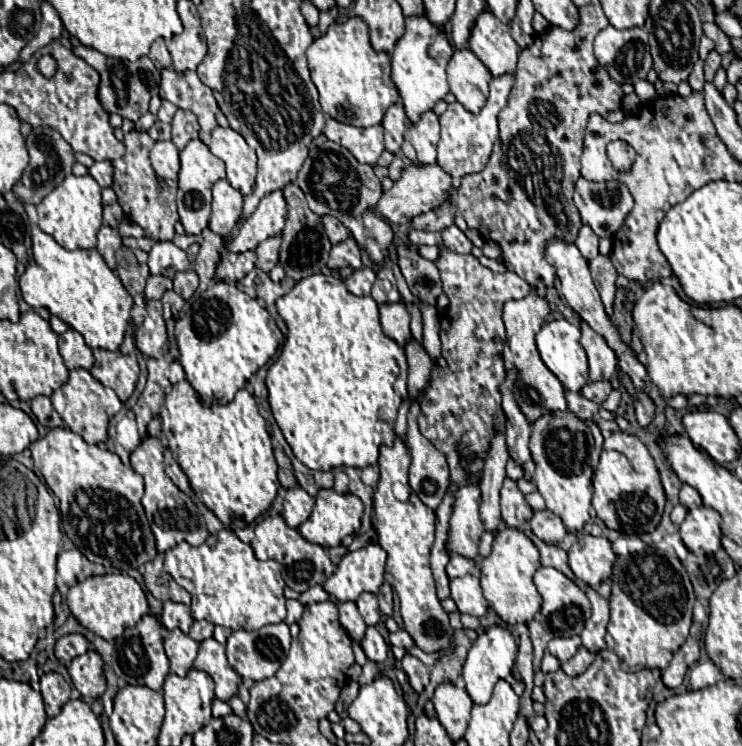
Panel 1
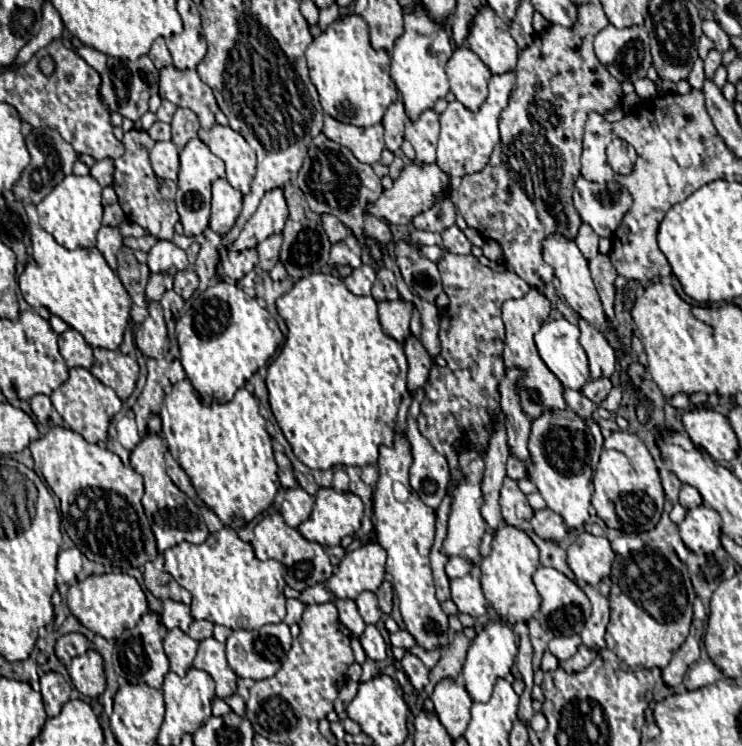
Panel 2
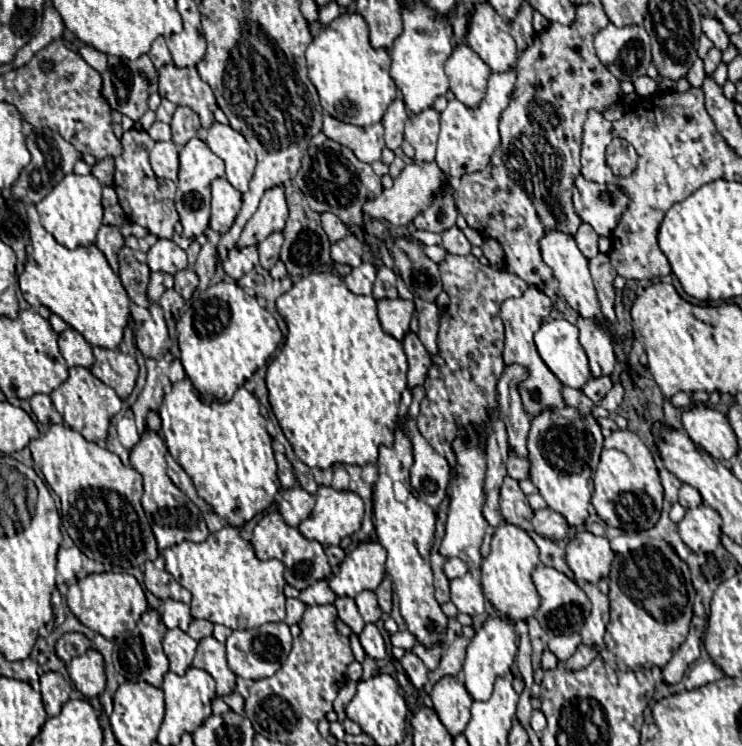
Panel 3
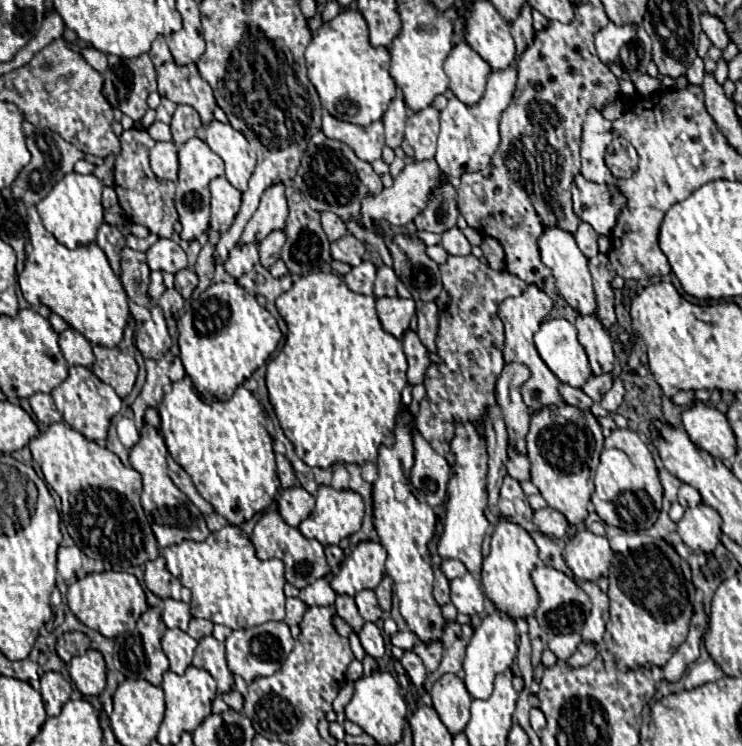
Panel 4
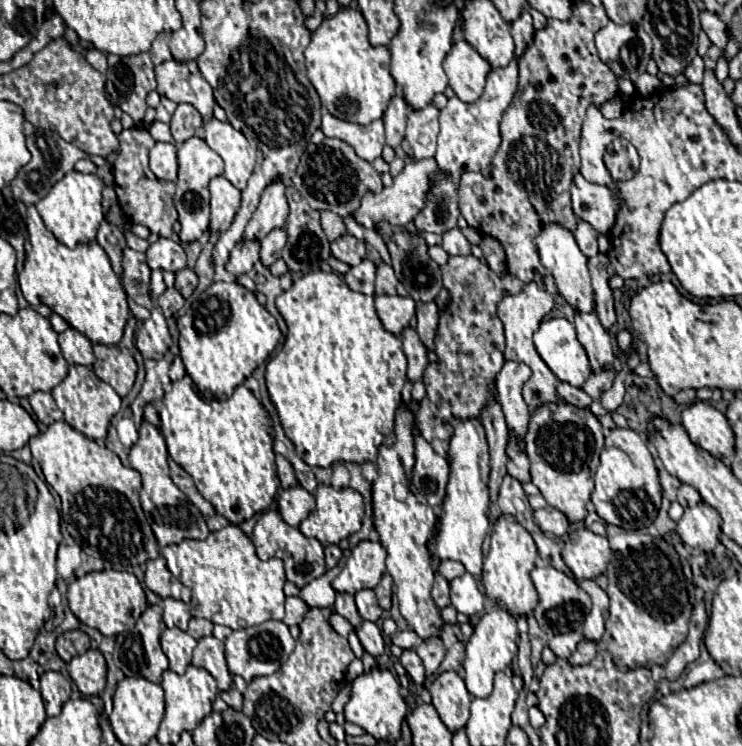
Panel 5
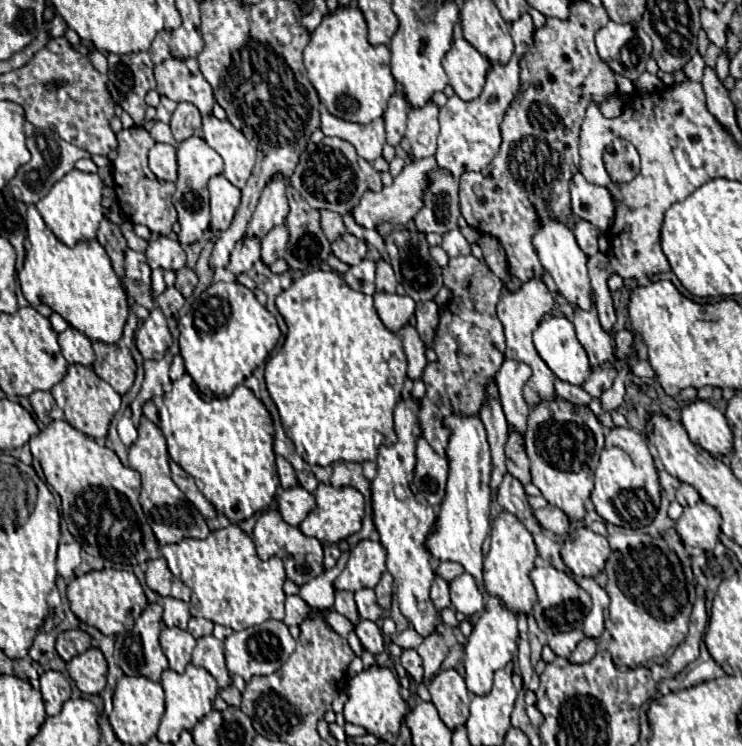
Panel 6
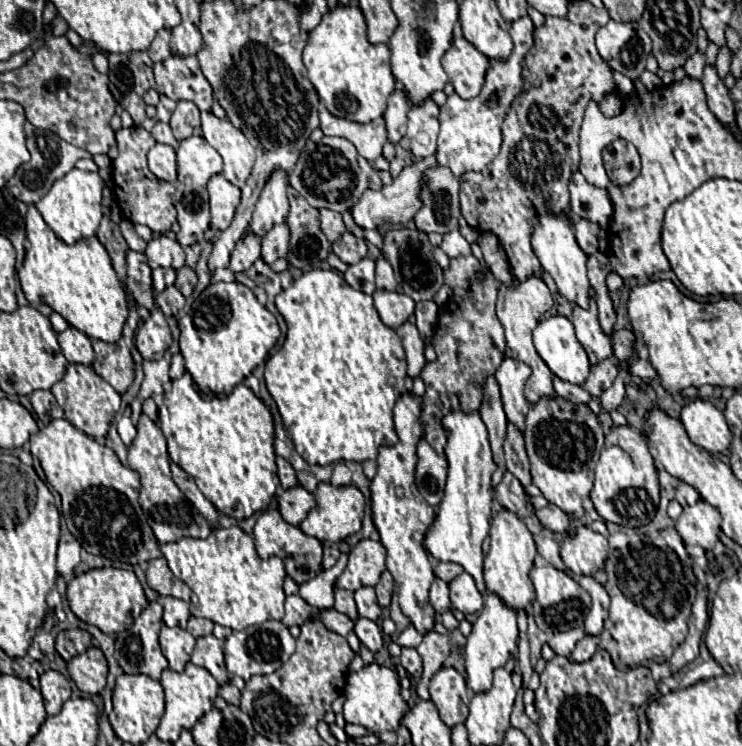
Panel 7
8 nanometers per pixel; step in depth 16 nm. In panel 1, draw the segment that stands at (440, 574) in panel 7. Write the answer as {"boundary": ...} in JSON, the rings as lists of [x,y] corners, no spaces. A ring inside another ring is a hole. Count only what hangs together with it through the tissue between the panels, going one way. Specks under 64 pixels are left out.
{"boundary":[[[452,556],[450,562],[446,564],[448,578],[458,578],[458,576],[474,574],[474,572],[476,572],[476,564],[468,564],[468,560],[464,560],[462,556]]]}

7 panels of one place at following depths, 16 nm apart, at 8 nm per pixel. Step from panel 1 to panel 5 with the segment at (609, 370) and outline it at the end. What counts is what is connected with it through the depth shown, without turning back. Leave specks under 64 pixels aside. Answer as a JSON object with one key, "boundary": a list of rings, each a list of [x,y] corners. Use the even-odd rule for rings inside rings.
{"boundary":[[[576,310],[574,326],[578,332],[578,340],[584,346],[592,370],[600,370],[604,366],[612,366],[614,362],[614,348],[612,348],[612,338],[610,334],[602,328],[596,310],[592,312],[580,312]]]}

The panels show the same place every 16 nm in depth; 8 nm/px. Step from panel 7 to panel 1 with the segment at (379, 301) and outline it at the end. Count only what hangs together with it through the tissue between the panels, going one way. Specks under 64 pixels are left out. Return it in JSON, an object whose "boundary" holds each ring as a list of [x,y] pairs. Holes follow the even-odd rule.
{"boundary":[[[404,300],[380,304],[380,324],[388,338],[396,340],[400,346],[404,346],[410,340],[410,310]]]}

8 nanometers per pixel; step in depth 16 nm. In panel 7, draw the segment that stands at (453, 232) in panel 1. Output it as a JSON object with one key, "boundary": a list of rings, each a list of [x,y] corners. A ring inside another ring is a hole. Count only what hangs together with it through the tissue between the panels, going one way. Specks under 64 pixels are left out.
{"boundary":[[[452,230],[444,236],[444,242],[440,244],[440,248],[444,250],[444,254],[448,258],[460,258],[460,256],[468,256],[470,254],[470,244],[464,240],[464,236],[458,230]]]}

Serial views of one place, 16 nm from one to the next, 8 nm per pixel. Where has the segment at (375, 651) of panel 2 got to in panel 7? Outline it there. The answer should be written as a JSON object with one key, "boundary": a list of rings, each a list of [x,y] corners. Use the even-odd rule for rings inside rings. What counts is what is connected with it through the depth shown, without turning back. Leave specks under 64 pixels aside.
{"boundary":[[[356,618],[354,632],[358,634],[360,642],[366,644],[372,652],[378,652],[382,648],[382,632],[374,620],[368,618]]]}

